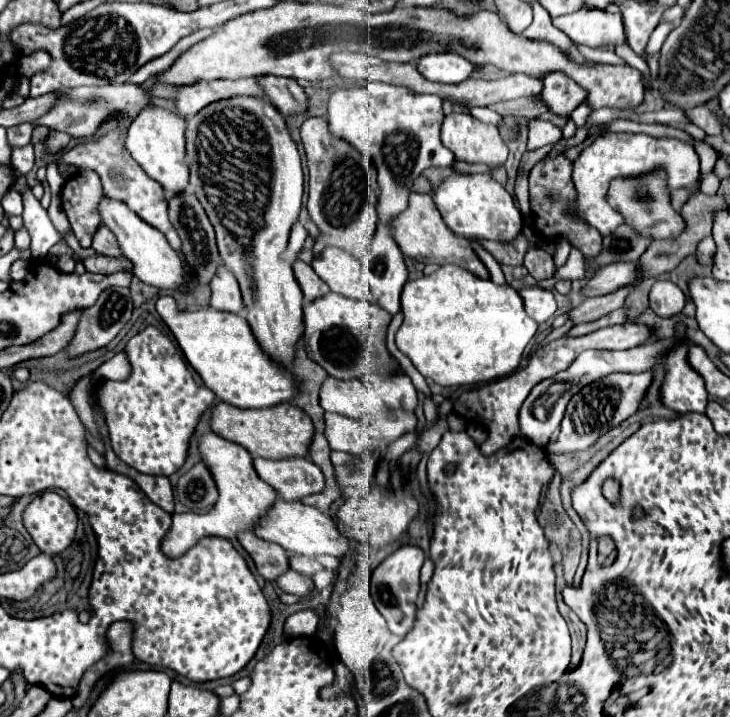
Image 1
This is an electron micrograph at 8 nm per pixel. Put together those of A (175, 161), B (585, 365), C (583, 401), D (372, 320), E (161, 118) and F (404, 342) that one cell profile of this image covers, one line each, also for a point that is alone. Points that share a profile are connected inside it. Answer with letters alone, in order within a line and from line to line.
A E
B
C
D
F

